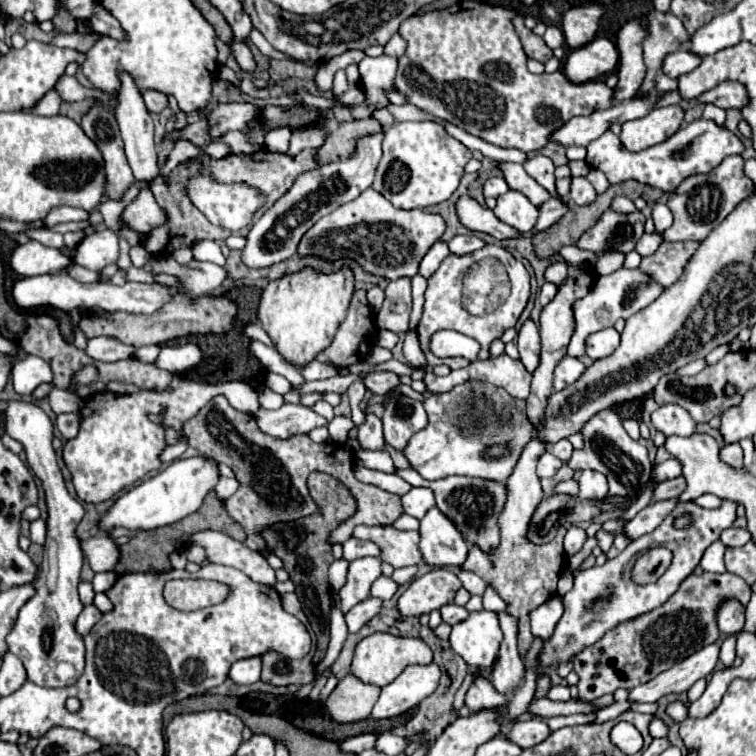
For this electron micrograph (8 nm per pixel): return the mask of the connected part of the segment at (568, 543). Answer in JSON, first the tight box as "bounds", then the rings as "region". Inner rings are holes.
{"bounds":[564,527,588,555],"region":[[[570,527],[568,533],[566,533],[566,537],[564,537],[564,551],[566,551],[566,555],[578,553],[578,551],[582,549],[582,545],[584,545],[586,539],[588,539],[588,537],[586,537],[586,531],[584,531],[584,529],[580,529],[580,527]]]}

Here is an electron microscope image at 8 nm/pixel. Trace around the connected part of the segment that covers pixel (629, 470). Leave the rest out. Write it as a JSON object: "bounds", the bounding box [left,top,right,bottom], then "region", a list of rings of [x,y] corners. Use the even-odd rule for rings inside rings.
{"bounds":[568,409,652,497],"region":[[[604,409],[596,413],[588,423],[584,423],[584,429],[580,431],[584,437],[584,447],[574,449],[572,459],[568,465],[576,471],[580,469],[594,469],[606,475],[608,479],[608,495],[606,497],[630,497],[640,493],[640,489],[646,485],[652,463],[648,459],[648,451],[638,441],[630,439],[630,435],[622,427],[622,419],[614,409]]]}

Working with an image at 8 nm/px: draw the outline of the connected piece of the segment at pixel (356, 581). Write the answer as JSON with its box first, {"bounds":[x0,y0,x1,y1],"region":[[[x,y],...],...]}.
{"bounds":[340,557,382,615],"region":[[[362,557],[350,563],[348,581],[340,589],[340,609],[346,615],[354,605],[364,601],[370,593],[372,583],[382,575],[378,557]]]}

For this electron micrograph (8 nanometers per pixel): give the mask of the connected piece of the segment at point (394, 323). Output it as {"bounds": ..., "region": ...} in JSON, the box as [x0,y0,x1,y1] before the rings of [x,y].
{"bounds":[376,277,412,335],"region":[[[400,277],[396,281],[390,281],[386,287],[384,305],[378,311],[376,319],[378,325],[384,329],[390,329],[398,335],[408,331],[410,325],[410,311],[412,311],[412,285],[410,277]]]}

